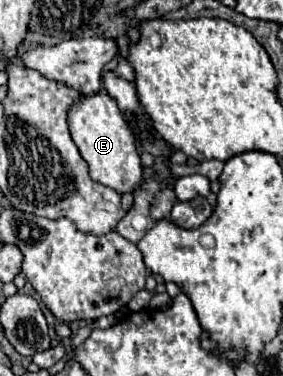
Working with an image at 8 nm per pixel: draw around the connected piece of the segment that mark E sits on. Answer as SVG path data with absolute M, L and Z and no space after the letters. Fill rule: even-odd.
M99 92L97 96L91 98L81 96L81 102L71 108L67 122L73 142L77 144L85 162L89 164L91 180L115 190L117 194L135 192L143 180L141 158L135 148L135 136L127 120L121 116L117 102L105 92Z

